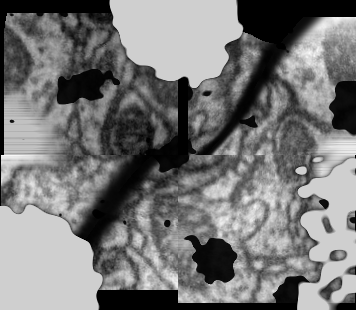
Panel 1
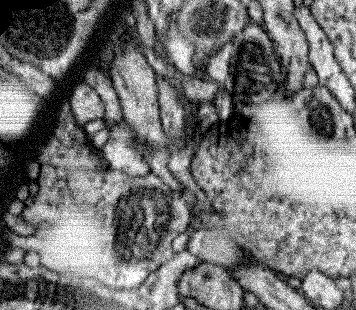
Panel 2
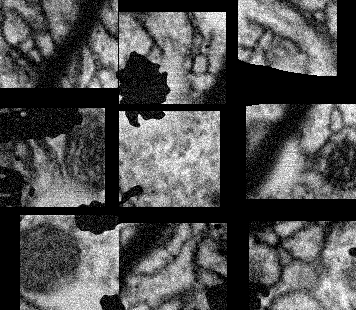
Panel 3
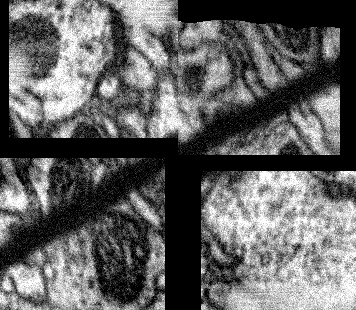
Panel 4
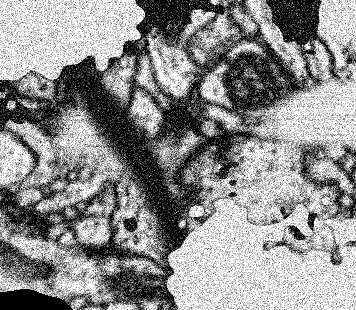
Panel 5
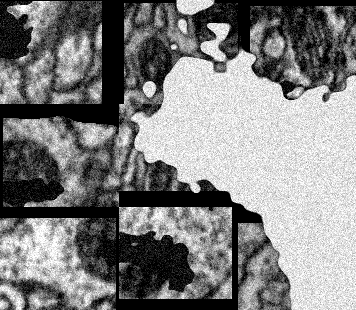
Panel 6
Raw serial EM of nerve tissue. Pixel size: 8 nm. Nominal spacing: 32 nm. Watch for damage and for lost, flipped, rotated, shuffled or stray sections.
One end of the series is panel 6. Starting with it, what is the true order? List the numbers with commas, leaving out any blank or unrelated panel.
6, 3, 1, 2, 4, 5

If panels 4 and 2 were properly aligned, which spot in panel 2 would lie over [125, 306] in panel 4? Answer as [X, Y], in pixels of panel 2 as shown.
[139, 264]

